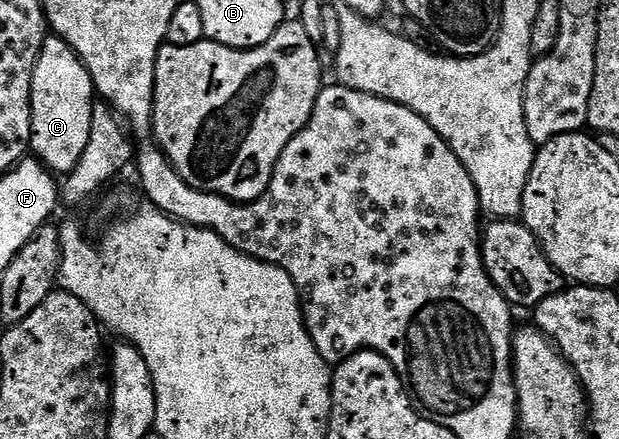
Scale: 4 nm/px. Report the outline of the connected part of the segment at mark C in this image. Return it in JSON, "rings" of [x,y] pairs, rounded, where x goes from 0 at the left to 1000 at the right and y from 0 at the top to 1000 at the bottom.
{"rings":[[[74,82],[50,189],[50,349],[81,394],[103,399],[121,380],[121,371],[128,371],[128,353],[134,353],[147,308],[150,251],[144,212],[147,221],[150,210],[150,182],[128,125],[121,125],[118,109],[99,84]]]}

